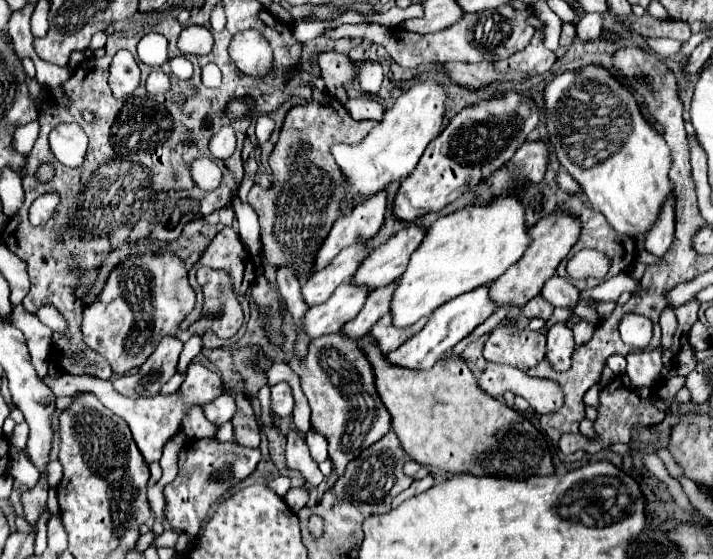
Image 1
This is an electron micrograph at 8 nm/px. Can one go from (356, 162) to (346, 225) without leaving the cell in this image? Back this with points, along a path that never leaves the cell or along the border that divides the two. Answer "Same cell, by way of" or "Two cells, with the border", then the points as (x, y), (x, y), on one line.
Two cells, with the border (342, 215), (350, 214), (352, 212), (352, 209), (354, 208), (355, 203)

